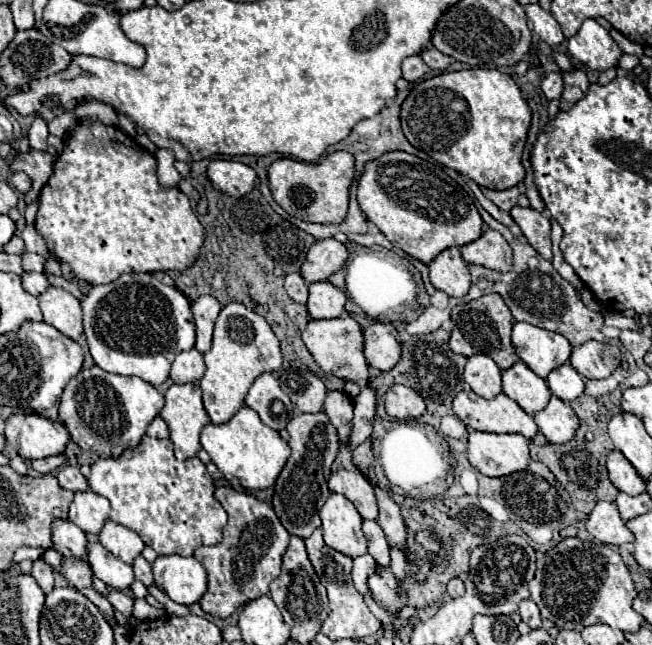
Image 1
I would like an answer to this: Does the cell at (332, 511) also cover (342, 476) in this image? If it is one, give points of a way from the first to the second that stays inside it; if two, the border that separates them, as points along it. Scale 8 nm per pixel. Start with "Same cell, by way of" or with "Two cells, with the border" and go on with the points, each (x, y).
Two cells, with the border (332, 492), (347, 497), (355, 505), (359, 515), (364, 520)

